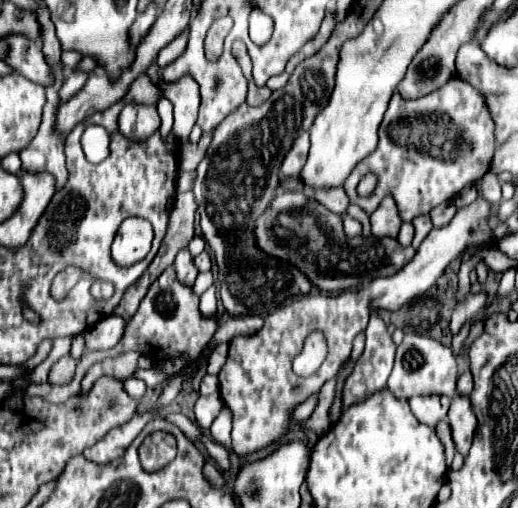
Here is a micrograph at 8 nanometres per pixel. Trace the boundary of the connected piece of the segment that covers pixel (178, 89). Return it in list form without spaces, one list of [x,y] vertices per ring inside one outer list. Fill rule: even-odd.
[[[185,75],[175,83],[163,83],[167,99],[175,105],[175,123],[173,133],[179,141],[179,145],[189,141],[189,133],[197,121],[197,109],[199,109],[199,85],[193,81],[193,77]]]

